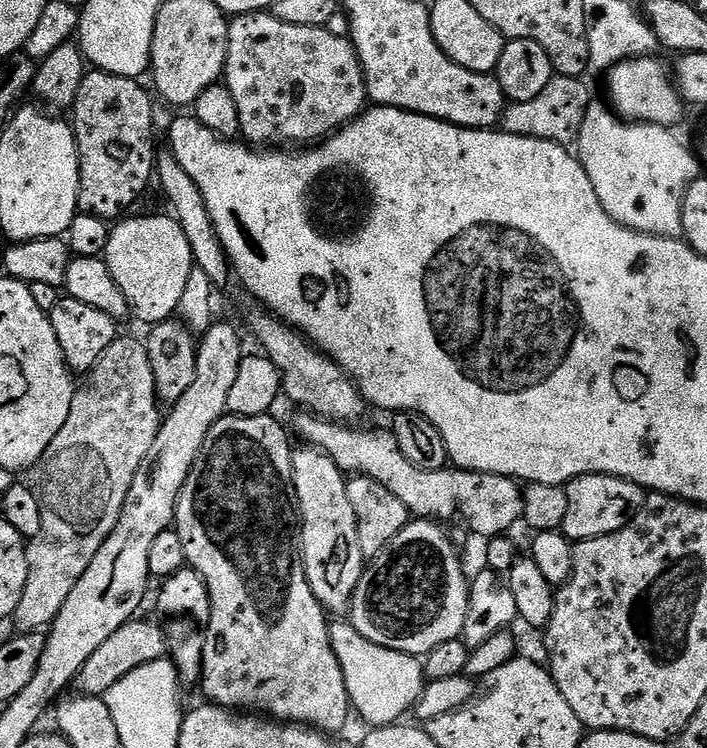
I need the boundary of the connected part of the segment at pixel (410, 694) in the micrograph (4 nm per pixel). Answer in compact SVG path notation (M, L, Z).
M351 622L333 623L328 633L338 666L342 666L342 674L346 678L346 690L355 715L357 712L368 726L387 726L403 721L407 717L404 715L415 709L424 689L423 663L410 654L390 650L362 638Z

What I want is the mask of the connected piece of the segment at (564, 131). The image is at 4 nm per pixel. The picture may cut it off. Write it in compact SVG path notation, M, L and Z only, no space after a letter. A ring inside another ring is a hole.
M553 75L551 82L530 102L509 103L502 117L503 131L515 136L553 140L555 144L571 145L582 128L584 116L590 103L588 88L583 79L574 76Z

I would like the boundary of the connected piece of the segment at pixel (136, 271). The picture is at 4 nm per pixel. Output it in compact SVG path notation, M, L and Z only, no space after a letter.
M171 214L131 216L121 219L109 231L102 259L110 274L114 274L114 282L118 282L122 294L126 294L129 313L145 326L160 324L173 319L180 311L186 281L194 266L190 242L186 242L182 226Z

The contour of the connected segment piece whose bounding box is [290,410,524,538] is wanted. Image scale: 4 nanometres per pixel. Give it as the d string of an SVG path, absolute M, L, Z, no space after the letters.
M307 410L297 411L297 416L293 418L290 428L293 433L301 436L305 445L313 448L319 448L325 452L330 459L340 467L340 471L352 476L365 476L374 478L374 482L382 482L394 498L399 498L402 506L416 518L423 518L433 522L445 522L451 516L460 515L478 535L483 538L493 536L502 536L511 533L512 527L521 523L524 514L524 488L516 485L511 480L511 475L498 472L469 472L466 468L457 468L455 466L445 466L442 470L422 470L402 454L398 446L398 438L394 438L391 430L379 432L376 428L360 428L364 426L353 426L350 424L341 424L339 420L327 420L317 416L315 412Z

